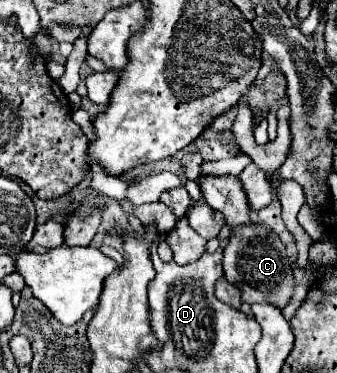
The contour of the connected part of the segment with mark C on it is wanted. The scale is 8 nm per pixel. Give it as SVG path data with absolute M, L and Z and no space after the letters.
M264 224L236 226L236 230L232 230L228 246L224 248L222 266L226 280L240 288L244 302L248 304L268 302L274 304L276 308L284 308L288 304L294 290L288 254L282 240L274 232L270 232Z

